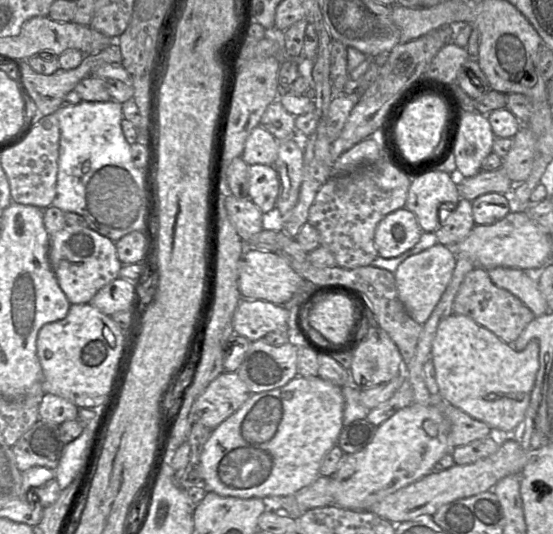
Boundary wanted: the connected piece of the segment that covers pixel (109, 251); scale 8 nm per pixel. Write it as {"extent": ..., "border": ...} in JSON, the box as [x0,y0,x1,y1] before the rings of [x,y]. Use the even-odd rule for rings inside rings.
{"extent":[49,225,122,304],"border":[[[66,225],[49,235],[49,259],[57,282],[70,304],[88,304],[104,286],[119,277],[122,263],[115,242],[89,227]]]}

